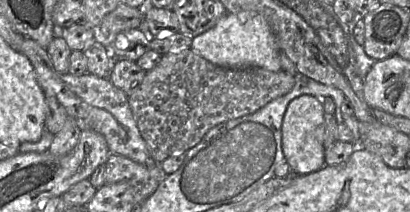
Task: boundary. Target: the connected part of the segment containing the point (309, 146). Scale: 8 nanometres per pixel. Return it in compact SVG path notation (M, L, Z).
M301 95L293 99L282 122L282 150L294 175L302 176L325 166L325 120L322 101L313 95Z

